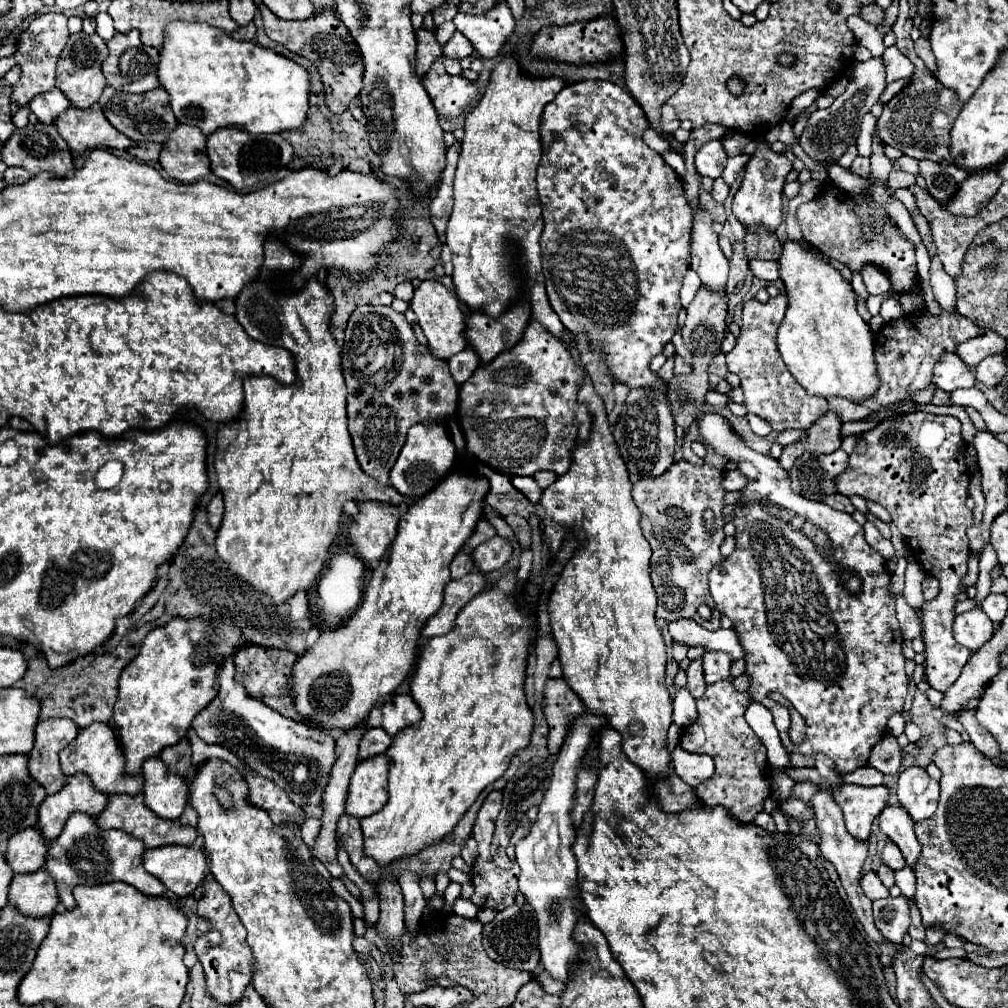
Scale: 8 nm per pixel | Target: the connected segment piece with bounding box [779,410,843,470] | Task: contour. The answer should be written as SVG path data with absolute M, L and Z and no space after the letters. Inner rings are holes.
M827 410L809 430L805 430L805 438L789 444L783 448L783 454L779 458L779 464L785 470L791 470L791 466L795 464L795 460L803 454L803 452L811 452L811 454L831 454L835 450L841 448L841 418L833 412Z

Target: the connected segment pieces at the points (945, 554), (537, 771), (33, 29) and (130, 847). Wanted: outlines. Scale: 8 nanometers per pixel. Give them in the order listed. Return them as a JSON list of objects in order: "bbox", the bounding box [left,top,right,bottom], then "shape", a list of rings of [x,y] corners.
[{"bbox":[835,412,973,692],"shape":[[[911,412],[899,418],[889,418],[877,428],[861,434],[853,454],[849,456],[849,466],[835,478],[837,492],[843,496],[861,496],[885,506],[891,514],[891,520],[905,536],[911,554],[919,560],[923,570],[939,580],[939,594],[935,600],[925,602],[921,610],[923,622],[923,640],[925,640],[925,680],[931,688],[945,692],[949,684],[957,680],[961,668],[967,664],[971,652],[957,644],[953,638],[953,608],[955,596],[963,592],[961,578],[967,574],[967,562],[971,556],[969,538],[965,530],[973,524],[973,512],[965,506],[969,496],[969,468],[965,464],[965,446],[961,438],[961,422],[955,416],[935,416],[925,412]]]},{"bbox":[491,758,553,870],"shape":[[[533,758],[529,762],[523,762],[519,766],[517,774],[503,788],[503,808],[501,808],[501,814],[497,818],[495,834],[493,834],[493,842],[491,842],[491,858],[503,870],[509,870],[511,868],[511,860],[505,854],[505,848],[509,844],[509,838],[511,838],[513,830],[517,828],[517,822],[523,816],[523,812],[527,812],[531,806],[539,806],[541,804],[541,800],[545,796],[545,790],[549,788],[551,768],[553,768],[553,764],[551,764],[549,758]]]},{"bbox":[11,12,69,106],"shape":[[[49,12],[43,16],[37,16],[29,28],[25,32],[21,32],[19,40],[17,40],[17,66],[23,70],[19,82],[13,86],[13,94],[11,100],[17,102],[19,106],[27,106],[29,100],[37,94],[49,92],[55,88],[55,66],[57,60],[67,44],[69,38],[69,30],[67,30],[67,16],[59,14],[59,12]]]},{"bbox":[47,812,165,910],"shape":[[[77,812],[69,816],[61,836],[51,842],[47,854],[47,872],[53,876],[59,900],[67,910],[75,908],[73,888],[79,884],[105,884],[105,882],[127,882],[139,892],[149,896],[163,896],[165,886],[143,868],[145,844],[121,830],[101,830],[93,816]]]}]

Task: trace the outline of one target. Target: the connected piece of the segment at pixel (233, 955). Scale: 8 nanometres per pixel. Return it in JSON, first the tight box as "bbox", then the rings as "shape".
{"bbox":[193,876,253,1004],"shape":[[[207,876],[207,880],[203,882],[205,888],[205,896],[199,900],[197,904],[197,914],[201,918],[207,918],[211,924],[211,932],[203,934],[193,950],[203,966],[205,972],[205,982],[207,982],[207,992],[213,1000],[217,1000],[219,1004],[239,1004],[243,998],[245,988],[251,984],[253,980],[253,952],[249,948],[249,944],[245,942],[245,928],[241,924],[241,920],[235,916],[233,906],[229,896],[225,894],[225,890],[213,880],[213,876]]]}

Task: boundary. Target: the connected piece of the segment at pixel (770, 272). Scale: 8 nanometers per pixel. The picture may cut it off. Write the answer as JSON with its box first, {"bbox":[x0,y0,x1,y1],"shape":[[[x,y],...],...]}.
{"bbox":[749,260,779,282],"shape":[[[751,260],[749,262],[749,270],[755,278],[765,280],[765,282],[775,282],[779,280],[779,272],[777,272],[777,262],[765,262],[765,260]]]}

